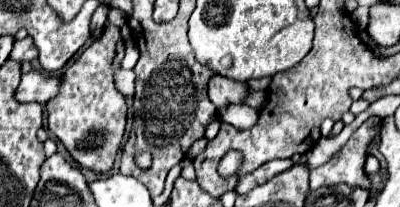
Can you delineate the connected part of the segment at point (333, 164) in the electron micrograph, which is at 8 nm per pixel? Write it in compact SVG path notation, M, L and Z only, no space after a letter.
M369 117L329 163L311 171L311 189L315 191L323 185L337 185L341 181L351 187L371 189L369 175L365 173L365 159L367 149L377 133L381 133L381 119Z

